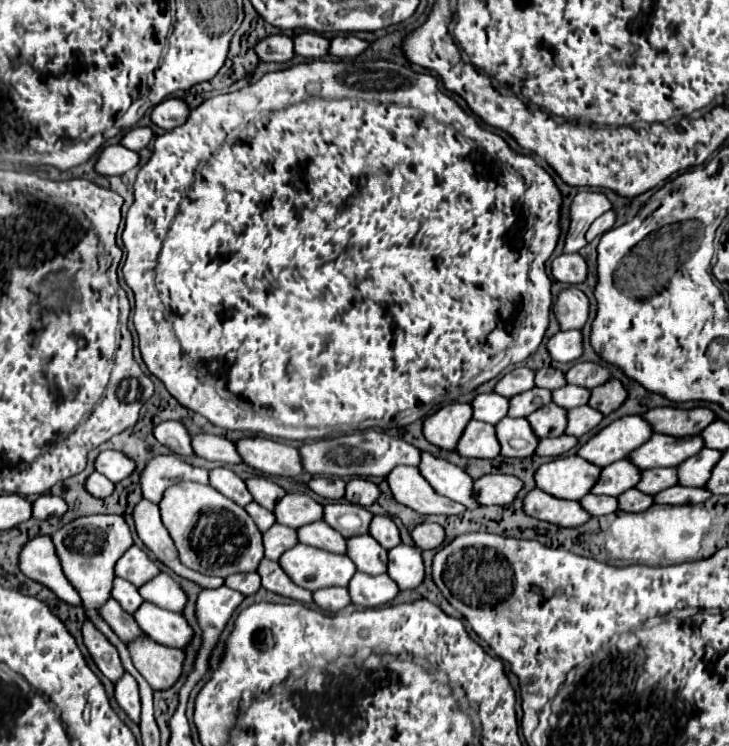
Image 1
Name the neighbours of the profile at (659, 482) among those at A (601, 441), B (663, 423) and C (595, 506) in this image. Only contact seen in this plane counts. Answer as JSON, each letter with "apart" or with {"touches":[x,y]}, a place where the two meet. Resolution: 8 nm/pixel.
{"A":"apart","B":"apart","C":"apart"}

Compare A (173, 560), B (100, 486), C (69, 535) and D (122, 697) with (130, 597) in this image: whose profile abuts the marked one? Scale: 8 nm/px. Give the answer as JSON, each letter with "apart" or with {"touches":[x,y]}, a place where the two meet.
{"A":"apart","B":"apart","C":{"touches":[112,587]},"D":"apart"}

